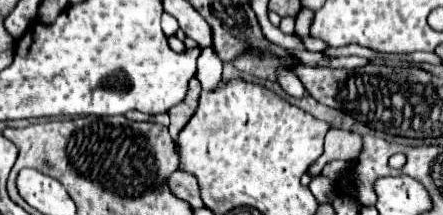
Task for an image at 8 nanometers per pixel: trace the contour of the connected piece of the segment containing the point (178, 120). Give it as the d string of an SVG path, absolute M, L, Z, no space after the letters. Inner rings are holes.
M193 77L188 85L186 103L180 103L178 107L172 107L168 111L168 115L170 115L170 135L172 135L174 141L178 139L178 133L184 129L184 125L190 121L190 117L196 113L201 91L202 88L198 79Z

